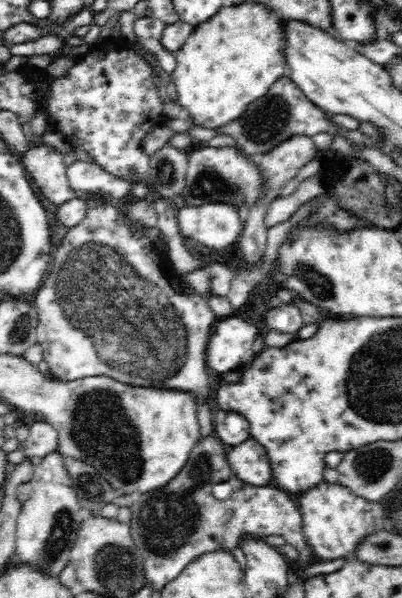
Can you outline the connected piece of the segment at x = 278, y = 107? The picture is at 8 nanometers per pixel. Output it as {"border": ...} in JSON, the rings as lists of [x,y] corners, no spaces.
{"border":[[[286,75],[269,88],[263,97],[254,101],[253,104],[249,104],[243,115],[234,123],[219,127],[219,129],[207,129],[196,125],[186,133],[196,137],[197,145],[207,143],[215,135],[231,136],[237,139],[237,145],[241,147],[243,153],[258,157],[260,154],[271,151],[276,145],[295,137],[295,135],[312,138],[323,131],[331,134],[333,124],[327,122],[327,118],[323,116],[323,110],[301,92]]]}

